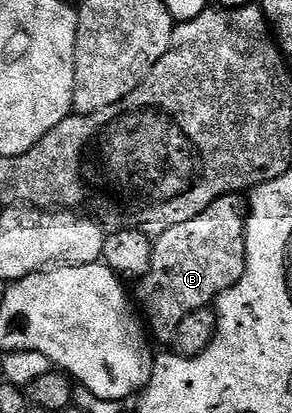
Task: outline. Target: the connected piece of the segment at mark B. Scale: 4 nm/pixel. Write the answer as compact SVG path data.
M239 194L221 196L205 212L193 216L193 220L185 220L185 224L177 224L177 228L169 228L154 239L153 264L149 264L149 272L137 282L137 306L156 343L174 343L177 327L189 312L208 309L216 298L241 280L247 267L248 212L241 199Z

